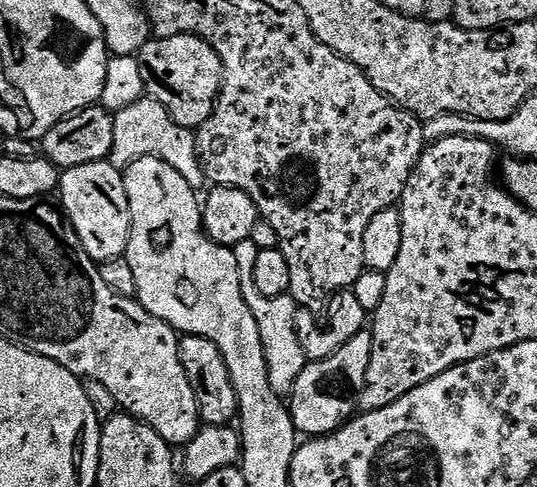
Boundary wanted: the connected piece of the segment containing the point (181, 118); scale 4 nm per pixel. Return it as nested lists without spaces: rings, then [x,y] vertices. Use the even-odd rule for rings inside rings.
[[[166,35],[150,38],[135,58],[143,77],[145,95],[159,101],[179,125],[196,129],[211,117],[221,92],[221,62],[211,45],[197,35]]]

